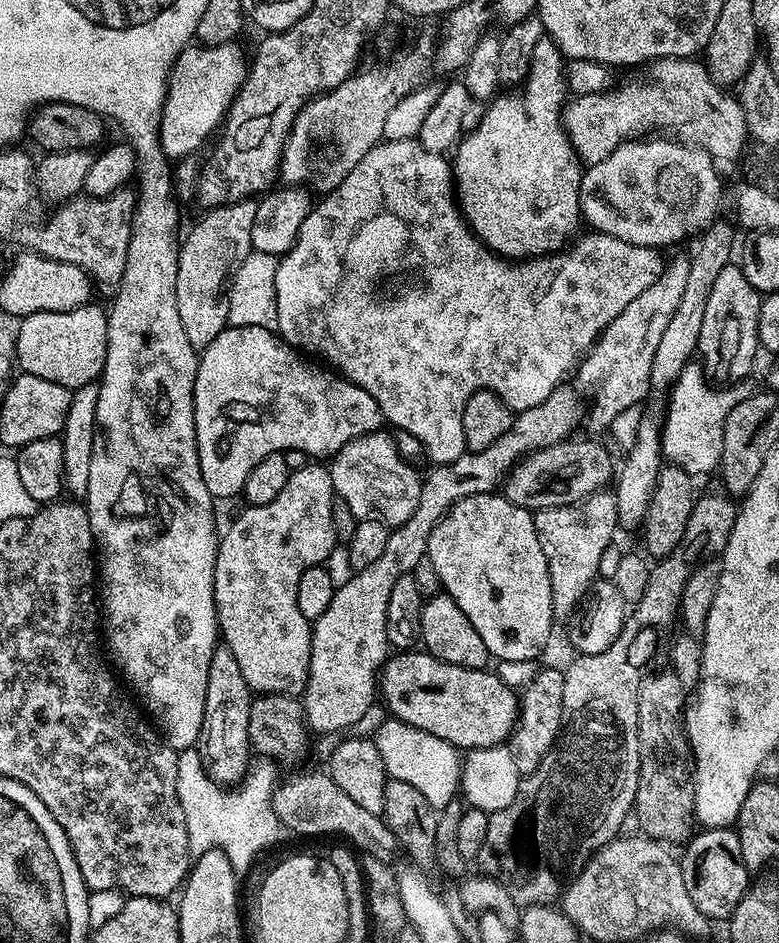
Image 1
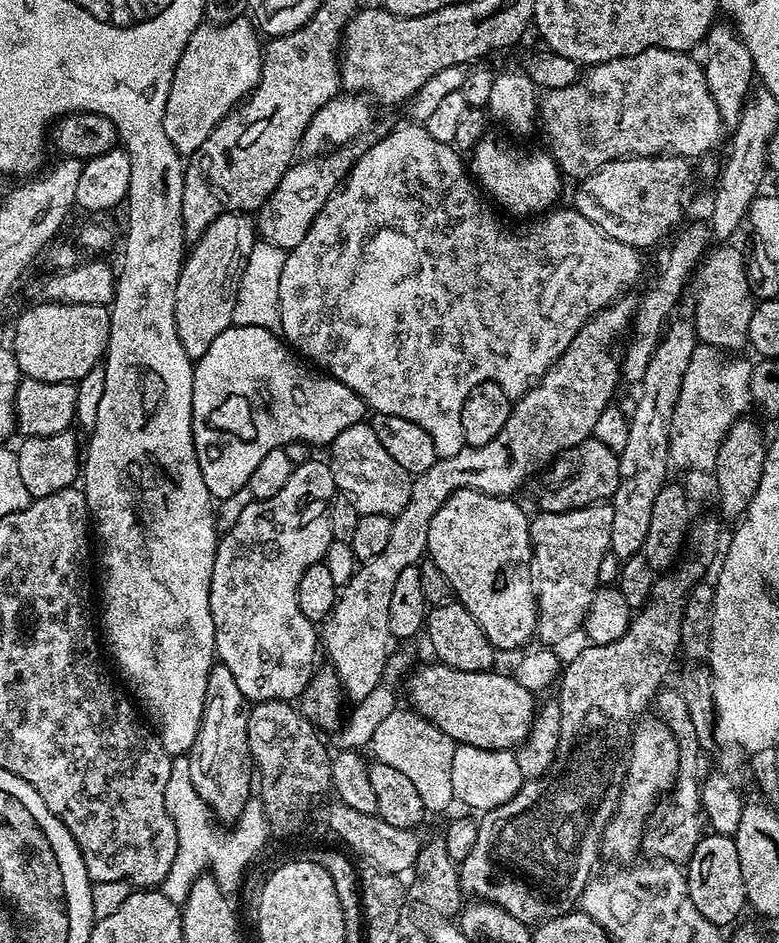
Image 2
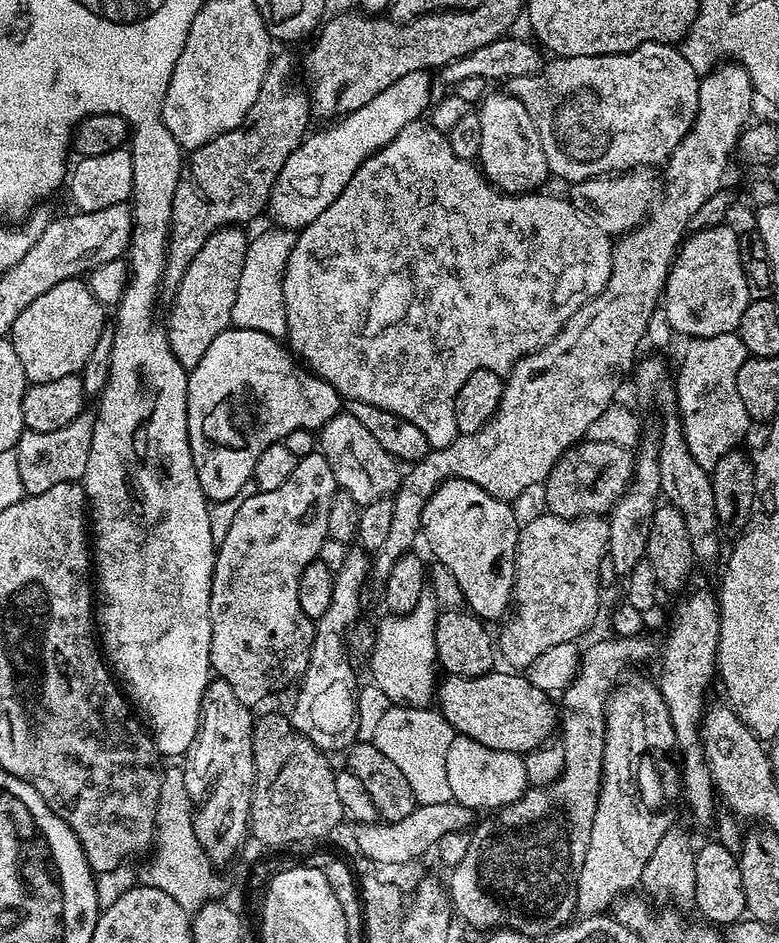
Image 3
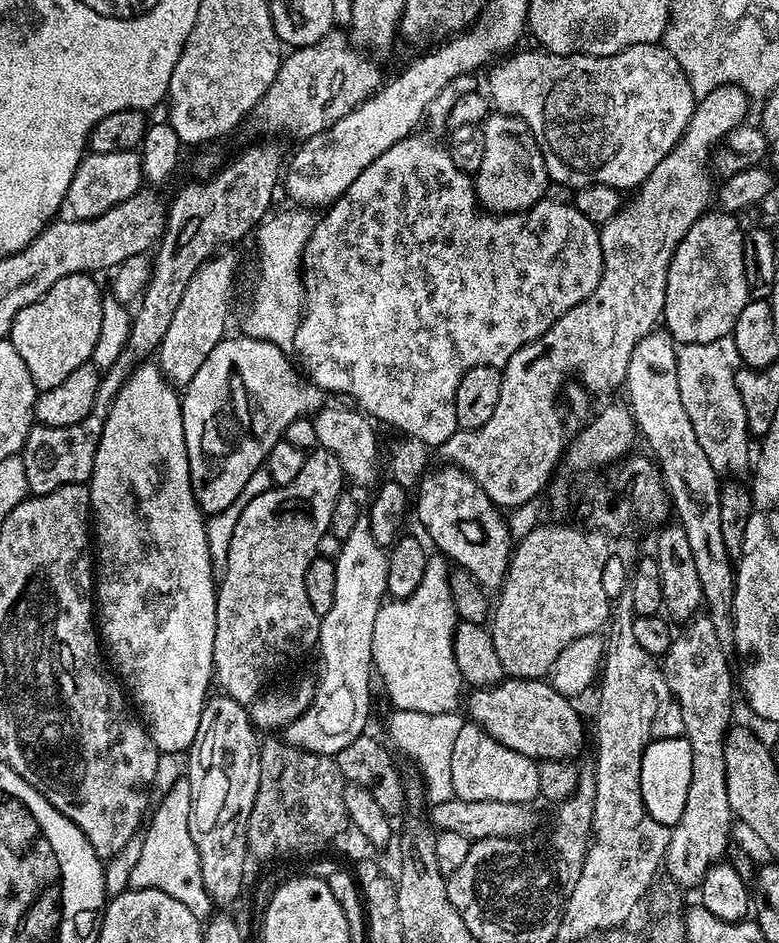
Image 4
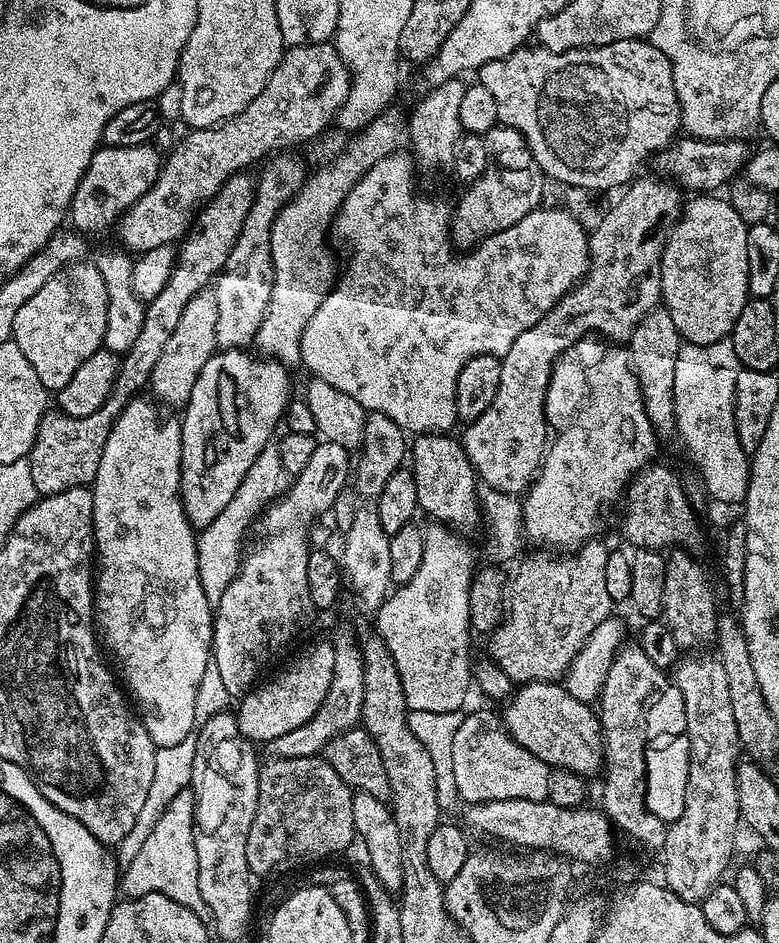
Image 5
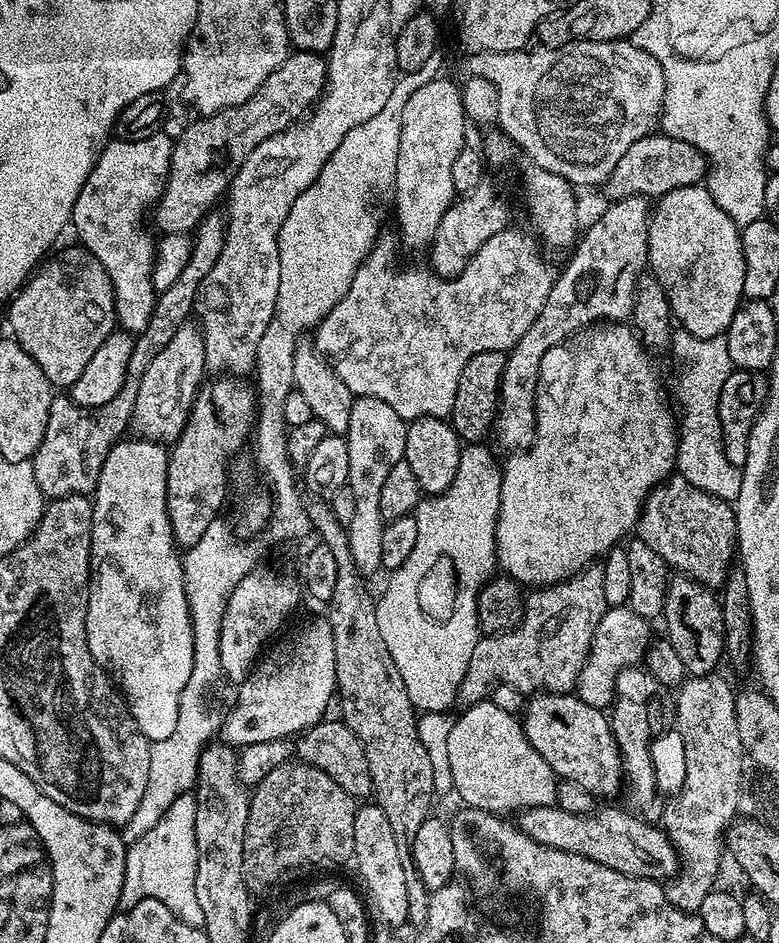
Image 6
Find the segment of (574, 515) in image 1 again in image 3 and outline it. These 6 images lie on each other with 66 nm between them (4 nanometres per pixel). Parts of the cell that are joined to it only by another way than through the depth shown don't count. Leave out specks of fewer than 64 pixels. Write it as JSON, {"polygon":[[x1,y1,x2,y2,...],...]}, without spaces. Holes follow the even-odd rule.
{"polygon":[[543,514,544,516,536,516,533,520,524,520,520,529,520,537,518,538,518,550,516,551,516,585,512,591,514,601,514,611,510,618,503,621,500,636,498,632,498,652,509,669,512,670,528,670,532,663,542,654,550,650,551,647,558,646,559,643,570,643,579,641,579,636,591,626,596,620,596,611,600,608,600,595,602,589,599,580,599,566,602,560,608,556,608,539,610,538,610,530,608,529,609,521,599,516,583,516,581,520,567,520,566,518,558,518,551,514]]}

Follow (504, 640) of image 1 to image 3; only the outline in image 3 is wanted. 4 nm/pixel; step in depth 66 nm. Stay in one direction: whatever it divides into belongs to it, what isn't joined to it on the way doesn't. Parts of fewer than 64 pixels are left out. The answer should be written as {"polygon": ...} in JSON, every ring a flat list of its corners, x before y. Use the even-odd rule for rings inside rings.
{"polygon":[[447,480,429,498,420,515,422,540,423,543,428,543,429,550,436,555,434,557,435,563,441,564,446,570,450,570,450,574,454,574,455,580,458,581,458,586,462,586,467,611,471,612,473,616,480,617,485,622,491,622,491,620,503,621,509,615,510,609,514,604,512,591,516,585,516,551,518,550,518,538,520,537,522,524,519,519,516,521,516,512,512,508,515,507,509,501,494,499,490,494,486,494,486,490,482,490,482,486,474,486,474,482,469,480]]}

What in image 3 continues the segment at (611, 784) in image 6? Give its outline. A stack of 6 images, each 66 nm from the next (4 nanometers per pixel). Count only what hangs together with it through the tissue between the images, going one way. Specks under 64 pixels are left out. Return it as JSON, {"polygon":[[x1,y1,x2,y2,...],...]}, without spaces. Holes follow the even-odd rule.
{"polygon":[[500,671,469,680,445,675,438,684,438,711,459,735,482,742,490,750,527,754,553,739,552,731,558,728,558,708,552,705,553,697,532,685,527,675]]}

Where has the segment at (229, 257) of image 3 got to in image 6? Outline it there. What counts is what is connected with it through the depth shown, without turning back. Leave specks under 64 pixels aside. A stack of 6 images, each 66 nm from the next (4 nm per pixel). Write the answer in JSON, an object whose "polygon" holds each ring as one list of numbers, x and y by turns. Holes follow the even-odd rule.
{"polygon":[[195,323,183,324,178,330,178,334,174,334,174,338,170,338,170,342,166,342,162,354,157,354,154,362,150,362,150,366,146,366,146,374,142,376,142,386,138,388,138,402,134,402,130,421,131,431,136,431,133,433,139,434,145,440,154,440,165,446,175,444,196,404,196,394,205,383,204,372,206,373,206,365,201,333]]}

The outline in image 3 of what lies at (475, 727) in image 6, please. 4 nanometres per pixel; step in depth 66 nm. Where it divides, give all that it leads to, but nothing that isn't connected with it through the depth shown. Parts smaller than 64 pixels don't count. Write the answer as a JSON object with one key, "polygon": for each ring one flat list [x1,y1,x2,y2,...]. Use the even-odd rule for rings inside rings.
{"polygon":[[462,735,450,742,450,754,446,754,446,778,450,781,452,800,473,810,504,808,522,798,530,787,521,753,490,750,490,746,482,746,482,742,474,742]]}

